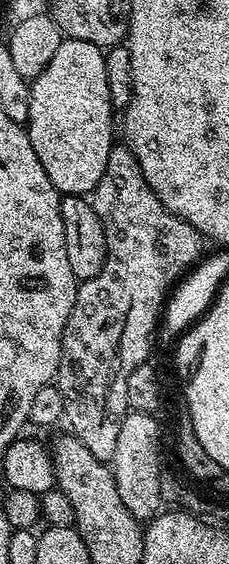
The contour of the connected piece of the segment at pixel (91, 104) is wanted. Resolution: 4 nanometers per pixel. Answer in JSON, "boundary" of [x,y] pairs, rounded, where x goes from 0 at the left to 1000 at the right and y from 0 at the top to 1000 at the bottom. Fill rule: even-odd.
{"boundary":[[[279,67],[275,78],[231,94],[214,115],[179,122],[157,140],[131,142],[127,207],[114,215],[118,241],[135,245],[144,264],[240,333],[275,346],[376,348],[410,339],[424,321],[459,307],[459,285],[493,259],[485,248],[485,174],[476,172],[476,137],[459,137],[454,85],[389,73]]]}

